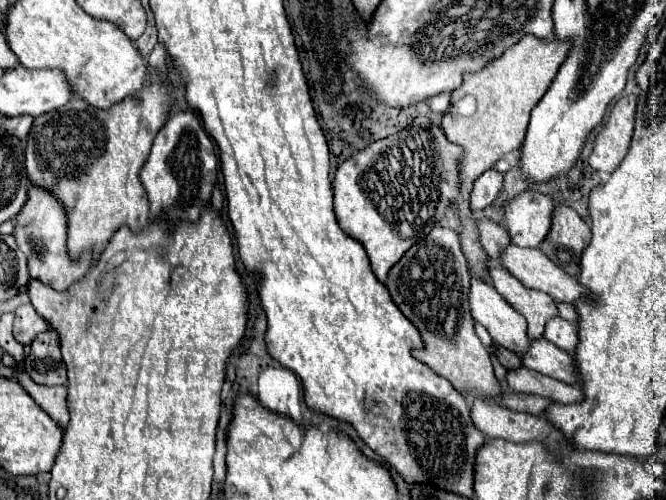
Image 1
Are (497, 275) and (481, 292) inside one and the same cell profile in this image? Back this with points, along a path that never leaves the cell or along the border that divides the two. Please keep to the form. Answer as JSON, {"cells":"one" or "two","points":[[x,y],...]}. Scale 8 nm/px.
{"cells":"two","points":[[488,281],[521,316],[525,317],[527,334],[531,340]]}

